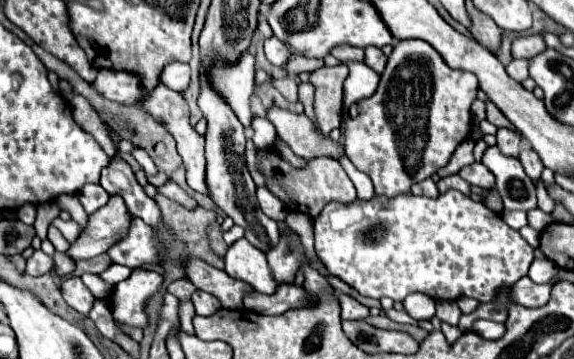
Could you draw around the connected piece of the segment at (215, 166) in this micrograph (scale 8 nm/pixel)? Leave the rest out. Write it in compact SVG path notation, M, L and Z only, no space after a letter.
M200 74L200 86L202 86L202 92L200 92L200 98L198 98L198 106L208 120L208 132L205 136L208 194L214 200L214 204L234 220L234 224L238 224L246 230L246 238L248 238L250 244L254 244L262 252L268 252L280 240L278 222L264 216L264 212L258 208L256 194L254 194L256 184L252 182L250 172L248 172L246 162L244 162L244 144L246 144L244 128L242 128L240 120L236 118L236 114L230 110L230 106L210 88L204 74Z

